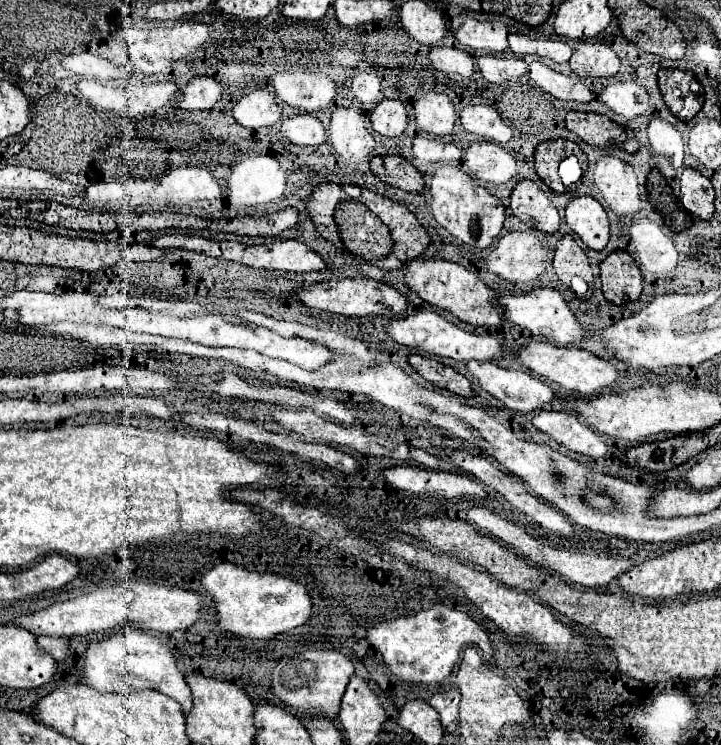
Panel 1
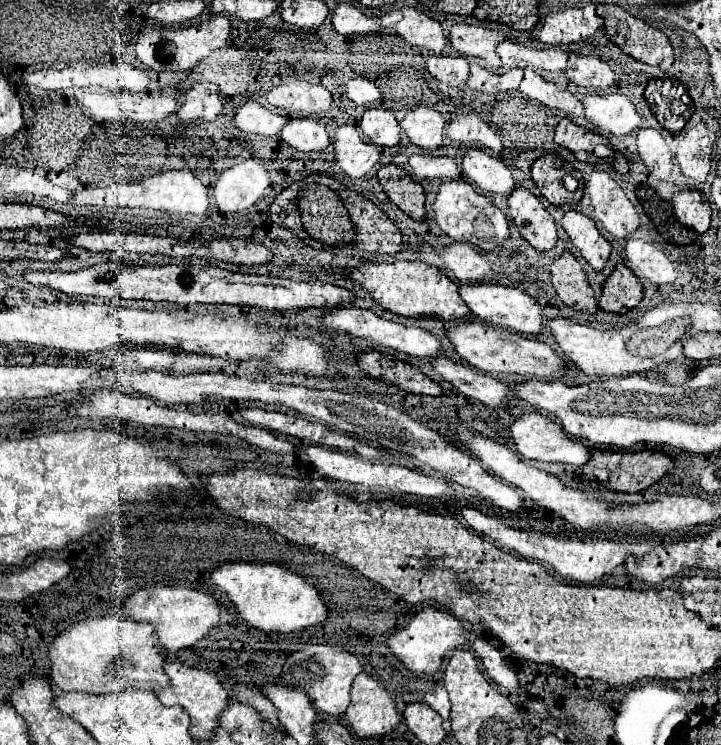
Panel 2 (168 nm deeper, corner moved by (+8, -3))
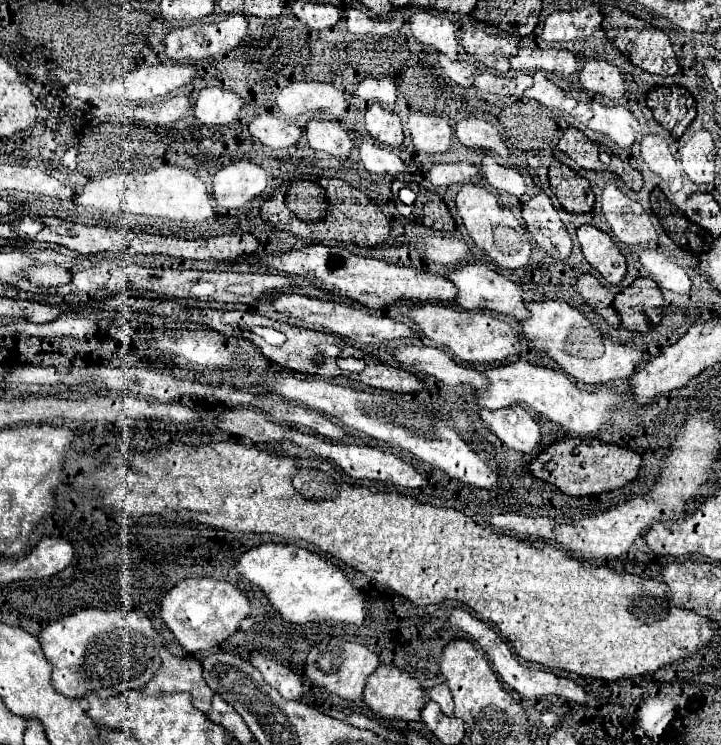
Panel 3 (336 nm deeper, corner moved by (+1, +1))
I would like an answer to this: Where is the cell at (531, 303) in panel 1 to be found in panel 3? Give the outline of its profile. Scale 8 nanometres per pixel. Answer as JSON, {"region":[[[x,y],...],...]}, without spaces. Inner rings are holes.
{"region":[[[463,265],[463,267],[457,267],[455,271],[447,273],[445,279],[449,279],[457,287],[455,303],[461,309],[465,309],[465,311],[495,311],[495,313],[511,315],[515,319],[529,317],[529,311],[523,305],[521,287],[517,283],[513,283],[511,279],[507,279],[507,277],[495,273],[493,269],[485,267],[485,265]]]}

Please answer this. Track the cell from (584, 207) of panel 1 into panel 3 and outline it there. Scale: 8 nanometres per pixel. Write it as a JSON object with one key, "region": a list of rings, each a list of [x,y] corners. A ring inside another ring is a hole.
{"region":[[[583,225],[577,231],[577,237],[589,265],[597,269],[611,285],[619,285],[625,277],[627,265],[625,265],[625,257],[611,241],[611,237],[591,225]]]}

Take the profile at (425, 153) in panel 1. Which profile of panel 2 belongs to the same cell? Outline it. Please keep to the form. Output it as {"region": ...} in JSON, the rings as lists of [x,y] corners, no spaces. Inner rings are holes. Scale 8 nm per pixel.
{"region":[[[414,153],[408,159],[416,177],[460,177],[460,167],[454,157],[430,157],[422,153]]]}

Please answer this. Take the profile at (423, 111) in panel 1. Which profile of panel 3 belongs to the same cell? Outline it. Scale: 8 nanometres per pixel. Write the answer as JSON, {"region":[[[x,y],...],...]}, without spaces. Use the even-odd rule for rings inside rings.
{"region":[[[411,113],[409,119],[407,119],[407,133],[411,135],[411,141],[413,141],[413,147],[417,151],[423,151],[423,153],[445,153],[451,145],[451,125],[443,119],[443,117],[437,117],[437,115],[425,115],[425,113]]]}

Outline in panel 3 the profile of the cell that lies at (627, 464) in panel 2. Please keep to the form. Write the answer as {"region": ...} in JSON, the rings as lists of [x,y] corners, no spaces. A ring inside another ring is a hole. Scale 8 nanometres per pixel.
{"region":[[[563,437],[551,443],[549,447],[545,447],[535,461],[529,461],[525,465],[525,471],[545,483],[555,485],[565,495],[583,497],[629,485],[639,475],[639,465],[641,465],[641,457],[619,445],[601,443],[599,439]]]}

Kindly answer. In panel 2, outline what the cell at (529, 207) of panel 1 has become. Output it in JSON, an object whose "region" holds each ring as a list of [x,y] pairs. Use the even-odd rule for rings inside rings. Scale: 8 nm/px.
{"region":[[[514,189],[508,197],[508,215],[520,235],[538,251],[548,251],[556,245],[556,225],[540,199],[528,189]]]}

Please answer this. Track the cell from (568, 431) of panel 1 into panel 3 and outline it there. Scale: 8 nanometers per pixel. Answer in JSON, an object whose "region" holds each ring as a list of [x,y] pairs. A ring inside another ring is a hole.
{"region":[[[511,405],[499,411],[479,409],[477,417],[481,417],[483,427],[493,431],[507,447],[521,453],[537,451],[541,431],[535,419],[521,405]]]}

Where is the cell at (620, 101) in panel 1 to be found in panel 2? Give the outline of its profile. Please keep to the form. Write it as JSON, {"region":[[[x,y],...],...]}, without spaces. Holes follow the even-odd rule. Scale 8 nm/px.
{"region":[[[586,95],[584,109],[588,121],[594,125],[610,131],[612,135],[628,135],[640,127],[642,117],[638,115],[636,107],[624,95]]]}

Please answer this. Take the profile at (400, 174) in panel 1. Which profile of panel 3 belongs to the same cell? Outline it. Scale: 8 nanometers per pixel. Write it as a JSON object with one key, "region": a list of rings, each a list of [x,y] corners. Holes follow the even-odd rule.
{"region":[[[409,185],[409,187],[417,193],[417,201],[415,205],[403,205],[397,197],[397,211],[403,217],[435,231],[455,231],[455,219],[451,217],[447,205],[441,201],[439,195],[425,191],[417,185]]]}

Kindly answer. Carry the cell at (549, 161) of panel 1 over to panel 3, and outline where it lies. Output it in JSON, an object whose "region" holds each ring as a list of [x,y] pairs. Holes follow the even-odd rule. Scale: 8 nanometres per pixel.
{"region":[[[553,163],[549,169],[549,183],[557,195],[561,207],[567,213],[589,213],[593,211],[595,197],[587,179],[573,173],[563,163]]]}

